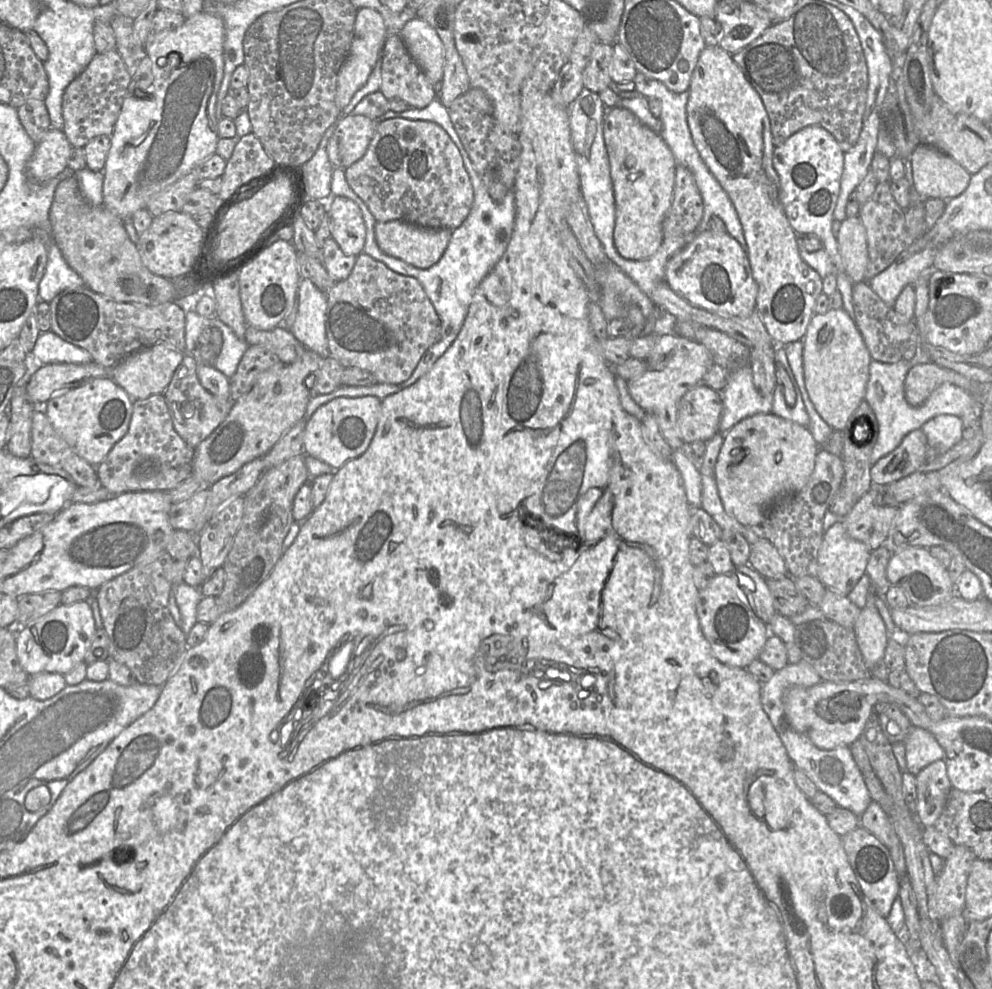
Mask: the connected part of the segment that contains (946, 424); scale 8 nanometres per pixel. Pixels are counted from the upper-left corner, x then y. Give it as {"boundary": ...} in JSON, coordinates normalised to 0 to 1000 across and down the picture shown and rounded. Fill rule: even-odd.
{"boundary":[[[949,419],[932,427],[928,435],[934,444],[938,463],[949,460],[970,444],[970,425],[963,420]]]}

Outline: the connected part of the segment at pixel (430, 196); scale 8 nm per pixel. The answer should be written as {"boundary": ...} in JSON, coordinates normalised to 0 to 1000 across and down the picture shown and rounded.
{"boundary":[[[394,119],[380,124],[378,134],[367,158],[347,171],[347,174],[352,188],[366,202],[380,224],[406,222],[428,231],[451,231],[458,233],[468,224],[478,202],[477,188],[461,148],[451,133],[436,122]]]}

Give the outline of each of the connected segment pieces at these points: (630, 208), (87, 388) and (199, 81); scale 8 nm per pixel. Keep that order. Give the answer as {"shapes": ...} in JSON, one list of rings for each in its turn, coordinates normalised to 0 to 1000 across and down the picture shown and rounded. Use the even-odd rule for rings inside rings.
{"shapes":[[[[620,107],[613,111],[609,118],[608,137],[620,203],[619,248],[628,261],[647,263],[659,257],[669,243],[668,222],[678,200],[682,165],[668,140],[628,108]]],[[[110,380],[100,381],[52,400],[44,408],[44,417],[67,448],[90,469],[98,471],[127,439],[136,404],[141,403],[133,403]]],[[[207,11],[199,13],[191,18],[188,18],[183,26],[171,30],[168,33],[163,33],[155,38],[155,41],[146,47],[148,58],[152,62],[152,71],[142,77],[140,82],[136,82],[134,77],[129,89],[128,96],[125,99],[120,117],[115,126],[114,133],[111,138],[112,146],[104,171],[104,208],[113,213],[122,221],[133,219],[134,215],[140,211],[148,210],[150,201],[157,195],[169,187],[175,185],[186,176],[195,173],[199,167],[218,155],[219,144],[221,137],[219,132],[219,122],[217,115],[217,106],[219,94],[221,92],[226,72],[226,40],[227,26],[225,20],[217,15]]]]}

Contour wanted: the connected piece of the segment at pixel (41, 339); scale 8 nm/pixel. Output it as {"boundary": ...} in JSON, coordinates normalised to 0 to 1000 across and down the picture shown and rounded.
{"boundary":[[[50,334],[40,337],[31,360],[40,368],[88,368],[93,365],[89,355],[64,344]]]}

